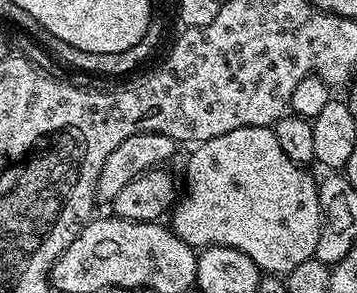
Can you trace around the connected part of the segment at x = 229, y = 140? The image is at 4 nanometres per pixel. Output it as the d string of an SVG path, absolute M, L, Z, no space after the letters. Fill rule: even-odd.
M245 126L244 128L236 128L233 132L224 132L224 136L216 136L207 142L199 142L191 150L194 151L191 152L190 159L186 162L186 191L183 194L181 191L180 197L172 210L172 215L174 214L172 229L176 236L180 236L180 240L184 240L189 246L195 248L205 248L207 246L236 248L248 255L258 265L258 269L262 274L273 274L275 276L284 276L288 272L292 272L292 268L296 268L296 264L304 264L304 260L314 257L322 224L319 183L316 178L314 180L313 176L306 171L309 169L305 165L293 162L284 153L284 148L280 148L271 127Z

